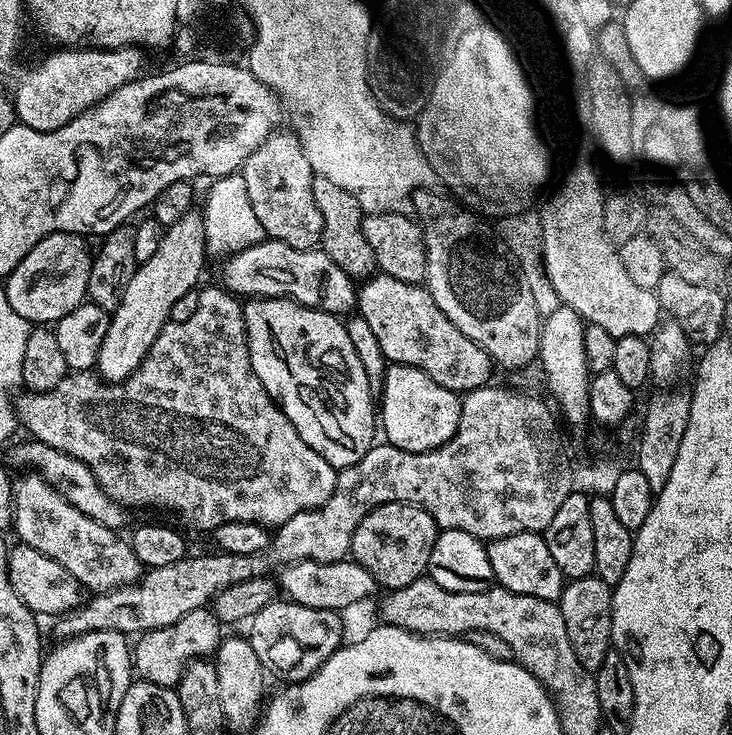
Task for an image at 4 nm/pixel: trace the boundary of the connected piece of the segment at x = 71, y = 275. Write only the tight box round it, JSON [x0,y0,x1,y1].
[2,232,90,326]

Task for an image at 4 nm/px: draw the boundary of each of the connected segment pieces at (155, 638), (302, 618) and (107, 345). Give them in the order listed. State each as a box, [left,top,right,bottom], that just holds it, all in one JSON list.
[[131,610,222,688],[250,598,345,686],[94,214,206,386]]

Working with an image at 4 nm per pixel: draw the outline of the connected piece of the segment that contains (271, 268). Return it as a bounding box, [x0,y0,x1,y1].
[220,238,327,308]

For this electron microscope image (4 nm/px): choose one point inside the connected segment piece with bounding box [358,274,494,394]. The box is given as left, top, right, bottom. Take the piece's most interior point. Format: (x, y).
(409, 329)

